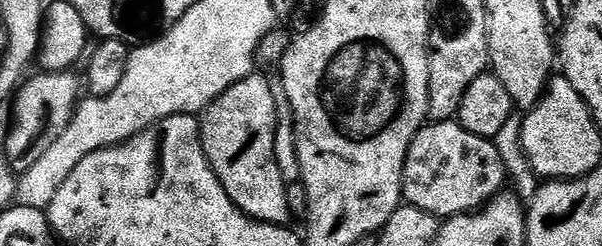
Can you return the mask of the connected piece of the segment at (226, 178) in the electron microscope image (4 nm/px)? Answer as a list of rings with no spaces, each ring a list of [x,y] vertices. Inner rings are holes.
[[[247,76],[232,85],[205,110],[200,118],[201,142],[213,174],[235,207],[242,209],[254,221],[285,227],[291,220],[287,203],[289,185],[283,179],[283,171],[279,171],[279,163],[275,159],[275,95],[271,95],[269,77],[257,76]]]

